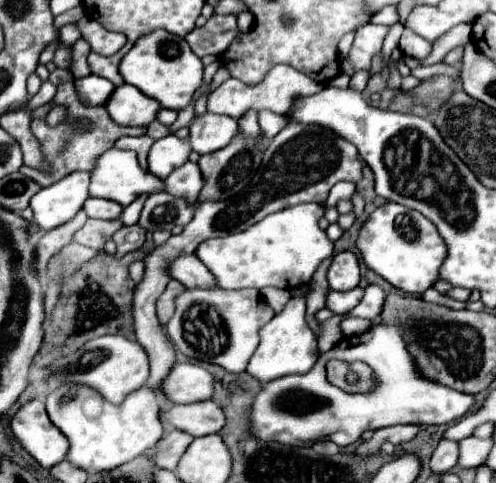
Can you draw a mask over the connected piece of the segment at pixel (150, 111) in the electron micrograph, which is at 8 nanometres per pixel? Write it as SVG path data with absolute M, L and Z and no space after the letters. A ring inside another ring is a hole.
M131 84L119 86L107 100L107 112L121 126L149 126L153 120L157 120L159 110L159 102L147 98Z

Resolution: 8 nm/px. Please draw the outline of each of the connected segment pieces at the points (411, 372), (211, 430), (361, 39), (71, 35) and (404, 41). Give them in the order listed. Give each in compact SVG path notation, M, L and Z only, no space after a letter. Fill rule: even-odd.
M375 324L367 332L359 336L345 336L341 342L337 342L329 352L321 354L317 364L307 372L307 374L291 374L277 378L275 382L267 382L263 390L257 394L255 404L251 408L251 434L259 440L277 440L287 446L313 446L317 440L331 440L337 446L349 446L361 438L365 430L379 430L395 424L419 424L419 426L429 426L429 424L449 424L455 422L457 418L465 416L473 408L473 396L457 392L449 386L441 386L437 382L425 380L415 364L411 354L405 348L405 340L401 338L401 332L395 326L385 326L385 324ZM329 360L343 360L343 362L355 362L361 360L369 364L379 378L379 386L375 386L373 392L369 394L347 394L341 388L329 384L325 376L325 364Z
M203 400L195 404L173 404L161 412L161 420L169 426L189 432L191 436L215 434L225 426L225 414L215 400Z
M363 24L357 28L355 42L349 52L355 70L371 68L371 58L381 50L383 38L387 32L389 32L389 26L375 26L375 24Z
M75 22L61 26L59 34L61 34L61 40L63 40L65 44L75 44L75 42L77 42L77 38L81 36L81 32L79 32L79 28L77 28L77 24L75 24Z
M405 28L403 34L401 34L401 40L399 40L399 50L405 56L411 56L411 58L421 60L421 58L425 58L431 52L431 42L427 42L419 34L415 34L413 30Z

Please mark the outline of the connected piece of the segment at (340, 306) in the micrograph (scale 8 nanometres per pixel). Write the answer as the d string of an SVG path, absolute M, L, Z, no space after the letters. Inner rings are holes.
M360 286L346 292L333 292L333 290L329 290L327 292L327 304L325 306L331 312L335 312L335 314L345 314L345 312L349 312L351 308L359 304L363 295L364 289Z

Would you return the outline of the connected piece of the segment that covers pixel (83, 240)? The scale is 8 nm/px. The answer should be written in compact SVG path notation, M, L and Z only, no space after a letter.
M87 220L87 224L75 232L75 242L89 246L93 250L101 250L105 244L105 236L113 236L123 224L119 220Z

